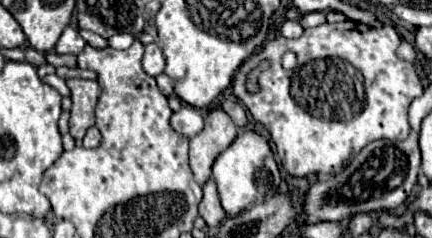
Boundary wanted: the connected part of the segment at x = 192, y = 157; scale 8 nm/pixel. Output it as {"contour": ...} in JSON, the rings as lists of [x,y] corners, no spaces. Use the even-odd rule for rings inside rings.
{"contour":[[[213,109],[205,119],[205,129],[189,139],[189,165],[199,185],[205,185],[211,177],[213,161],[233,143],[235,137],[237,127],[231,117],[221,109]]]}

